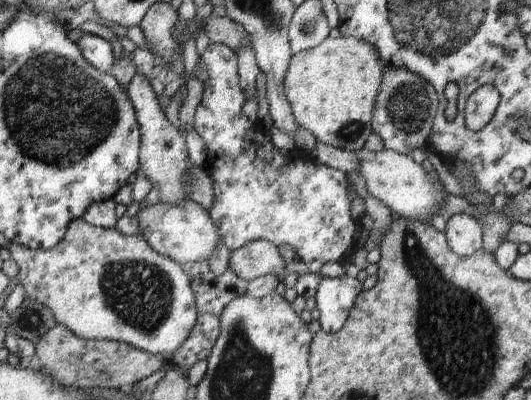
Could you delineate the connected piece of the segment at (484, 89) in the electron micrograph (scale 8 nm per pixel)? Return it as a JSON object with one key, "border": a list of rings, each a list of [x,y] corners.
{"border":[[[482,85],[476,89],[468,97],[464,109],[466,129],[472,132],[482,130],[492,120],[499,104],[500,95],[494,85]]]}

